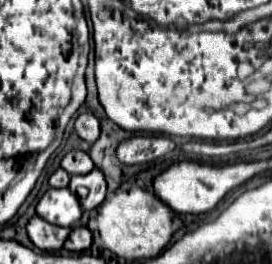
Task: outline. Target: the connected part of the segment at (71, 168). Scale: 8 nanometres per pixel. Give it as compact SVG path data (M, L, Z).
M70 151L62 159L62 169L68 175L84 175L84 173L90 173L94 169L94 163L88 157L88 153L84 153L84 151Z

